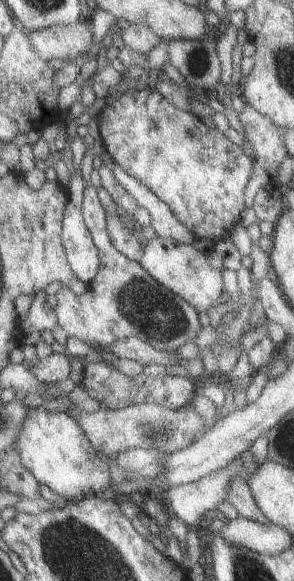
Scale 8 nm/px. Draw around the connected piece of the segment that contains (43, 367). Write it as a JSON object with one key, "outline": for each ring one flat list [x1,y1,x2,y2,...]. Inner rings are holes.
{"outline":[[28,345,18,346,24,360,21,365,26,366,26,369,30,370,32,377,42,384,58,383,69,376,70,364,64,354,50,354,48,358,44,360,38,360,35,358,33,349]]}

